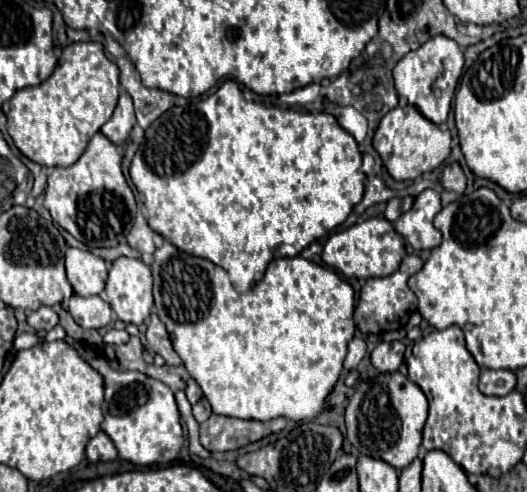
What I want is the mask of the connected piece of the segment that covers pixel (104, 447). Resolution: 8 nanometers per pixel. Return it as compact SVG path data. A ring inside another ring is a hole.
M99 431L87 443L87 459L91 463L97 463L97 461L113 461L115 457L117 457L117 449L115 449L113 441L103 431Z

